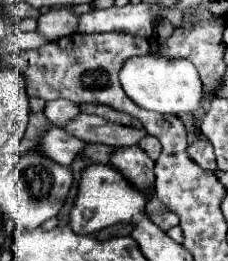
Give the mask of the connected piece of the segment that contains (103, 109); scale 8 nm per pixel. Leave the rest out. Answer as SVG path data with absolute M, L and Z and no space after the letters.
M80 104L80 110L82 110L84 114L102 116L102 118L106 118L106 120L110 120L110 122L118 122L118 124L142 128L142 124L140 124L136 118L132 118L132 116L128 116L128 114L124 114L124 112L118 112L118 110L110 108L110 106L102 106L102 104Z

